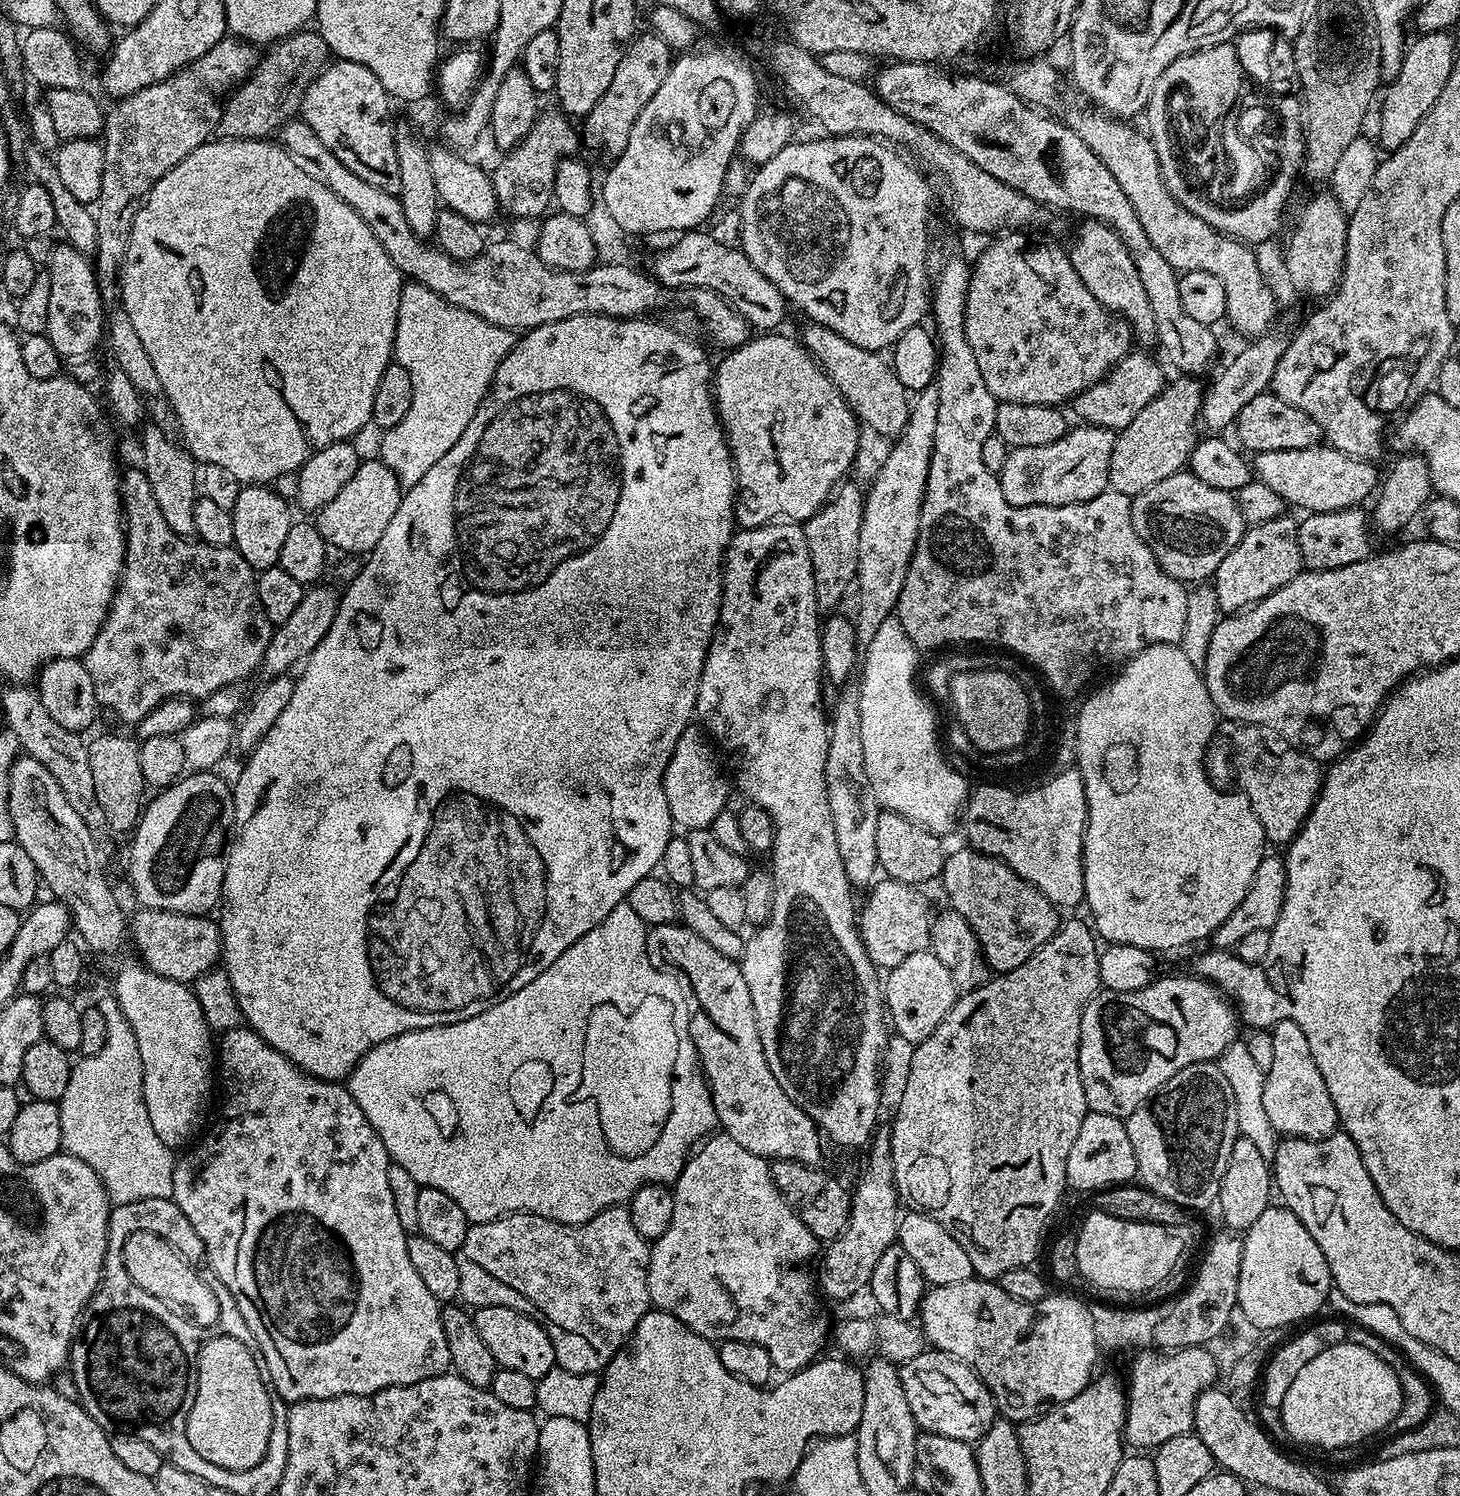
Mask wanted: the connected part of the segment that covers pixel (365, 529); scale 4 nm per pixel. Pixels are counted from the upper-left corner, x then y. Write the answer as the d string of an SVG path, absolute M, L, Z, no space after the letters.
M379 458L365 459L358 466L354 478L342 486L342 491L334 498L334 502L328 502L315 513L314 523L318 534L333 549L340 552L361 552L367 554L374 546L378 546L378 538L390 526L390 518L400 505L402 485L400 480Z

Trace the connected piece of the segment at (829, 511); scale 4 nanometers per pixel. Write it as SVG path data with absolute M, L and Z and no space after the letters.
M844 482L833 491L829 501L809 520L803 521L810 566L814 570L814 598L821 613L832 614L844 595L857 583L859 532L862 530L865 493L856 484Z

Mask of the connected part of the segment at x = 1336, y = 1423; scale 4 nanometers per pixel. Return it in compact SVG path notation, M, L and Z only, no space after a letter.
M1329 1343L1294 1378L1286 1398L1282 1398L1278 1416L1285 1430L1300 1444L1313 1444L1316 1448L1348 1448L1351 1444L1360 1444L1378 1435L1383 1428L1391 1429L1402 1406L1402 1386L1396 1373L1397 1369L1391 1368L1378 1353L1360 1344Z

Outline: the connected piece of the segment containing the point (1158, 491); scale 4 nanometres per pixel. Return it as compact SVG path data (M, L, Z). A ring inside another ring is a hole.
M1190 470L1176 472L1158 482L1158 486L1150 486L1150 490L1133 496L1132 521L1138 538L1150 546L1160 563L1160 571L1181 582L1204 582L1207 576L1208 579L1215 577L1222 558L1238 546L1246 531L1235 495L1206 486L1206 482Z

